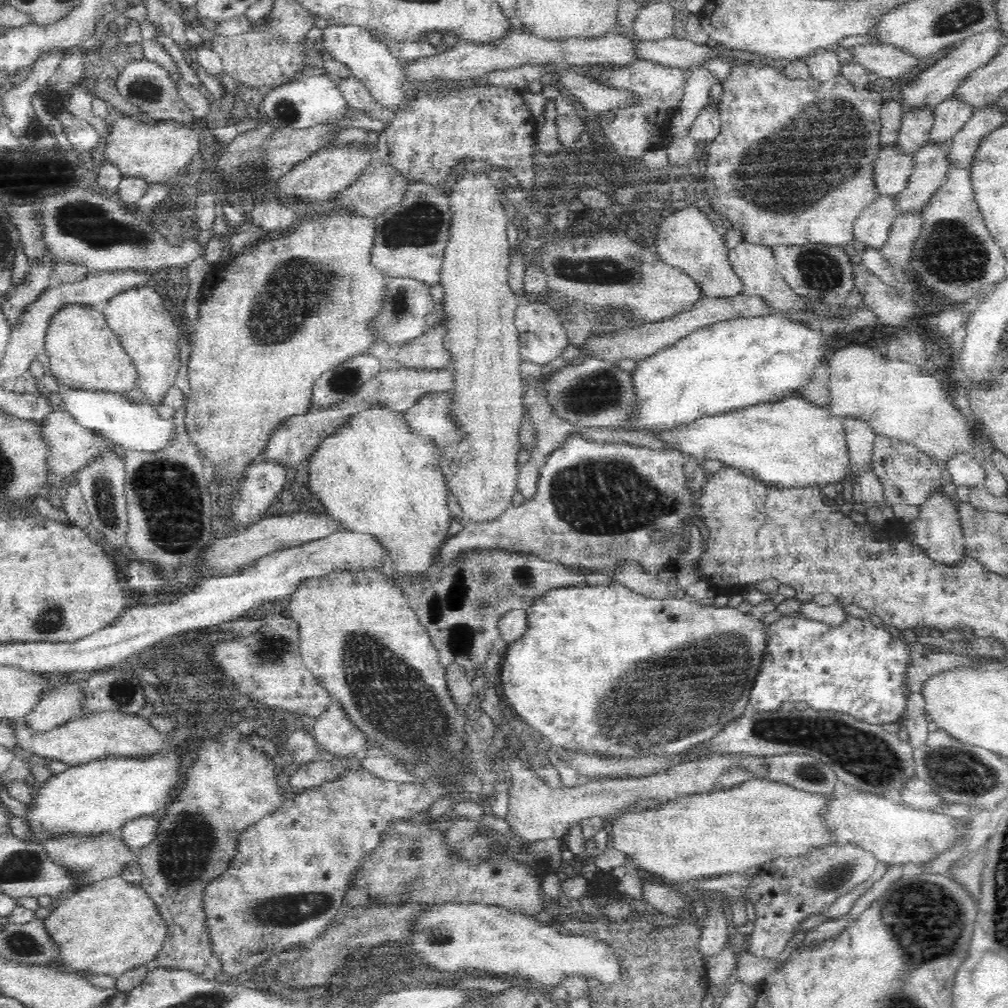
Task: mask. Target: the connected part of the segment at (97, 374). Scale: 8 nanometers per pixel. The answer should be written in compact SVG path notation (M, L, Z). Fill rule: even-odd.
M70 303L62 305L62 308L59 308L50 317L47 329L45 330L44 353L48 356L48 364L50 364L48 369L52 373L52 376L56 378L59 384L63 384L63 386L66 386L67 388L73 388L74 390L112 393L128 392L134 388L136 380L134 365L132 364L131 358L126 354L126 351L122 348L119 336L110 328L110 325L107 323L104 313L102 313L101 311L101 306L80 303Z

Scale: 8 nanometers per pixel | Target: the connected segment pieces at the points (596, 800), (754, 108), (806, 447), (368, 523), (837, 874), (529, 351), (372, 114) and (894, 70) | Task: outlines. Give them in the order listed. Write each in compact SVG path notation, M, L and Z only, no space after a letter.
M519 751L509 757L508 770L511 772L508 814L504 822L512 828L518 838L526 842L540 842L550 838L566 836L568 829L584 818L605 817L611 813L628 812L639 798L653 797L662 801L688 796L694 793L712 791L717 778L734 765L748 767L758 778L763 778L765 756L724 756L712 754L698 761L686 762L670 770L662 770L646 777L602 777L580 781L573 787L552 788L530 768Z
M744 62L740 66L731 66L732 72L728 74L723 84L723 93L718 101L720 130L719 133L702 147L697 176L704 176L706 182L701 186L703 192L710 198L710 208L715 218L722 226L732 226L740 230L744 241L752 244L761 244L767 247L787 244L788 246L800 246L814 243L833 247L844 246L852 242L852 226L858 218L858 214L864 207L873 203L879 196L873 183L873 160L876 158L879 146L880 109L884 98L888 94L884 88L874 88L870 91L856 88L850 80L846 80L840 73L831 80L820 81L814 78L799 80L788 78L782 71L772 66L753 66Z
M789 395L781 401L746 406L719 413L718 416L698 417L688 424L678 424L674 428L642 429L639 432L654 436L656 440L668 444L682 455L693 456L697 460L709 458L722 461L724 465L737 468L770 487L788 489L814 485L823 488L842 483L851 476L843 419L832 417L824 407L801 396Z
M383 408L378 410L368 410L360 415L354 415L340 431L337 431L332 437L323 441L319 450L305 463L308 470L308 490L318 496L318 499L325 504L327 513L332 516L340 524L340 528L344 531L355 532L358 534L367 534L373 536L380 547L386 551L389 570L396 574L400 572L402 576L410 576L410 578L418 578L424 576L430 568L438 562L444 543L448 538L448 528L453 521L453 516L448 509L448 498L446 497L445 483L442 476L439 475L437 467L434 467L434 462L438 456L439 448L436 448L434 442L426 436L412 435L406 427L406 421L403 420L402 413L386 411Z
M834 841L799 855L768 859L748 872L741 900L750 900L756 909L756 924L748 950L761 958L778 957L806 918L826 912L840 896L850 894L856 886L870 880L876 863L872 851L852 842Z
M522 302L514 311L521 360L546 365L558 358L569 340L558 315L546 302Z
M355 77L342 78L337 86L351 107L363 110L370 118L379 120L382 124L388 124L395 117L393 112L387 111L383 106L380 106L372 98L366 86Z
M856 44L848 48L853 60L866 70L876 73L884 80L900 79L904 74L912 73L918 58L914 58L889 44Z

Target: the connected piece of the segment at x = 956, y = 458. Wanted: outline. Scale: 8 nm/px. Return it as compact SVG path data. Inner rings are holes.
M969 452L952 454L943 467L950 473L951 483L955 486L984 486L984 469Z

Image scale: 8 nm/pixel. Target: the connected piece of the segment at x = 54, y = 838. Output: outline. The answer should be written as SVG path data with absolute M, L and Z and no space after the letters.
M71 832L52 833L42 836L41 843L56 863L70 867L82 877L75 888L80 888L90 881L118 876L126 864L137 862L139 857L138 850L130 849L118 832L101 832L91 835Z

